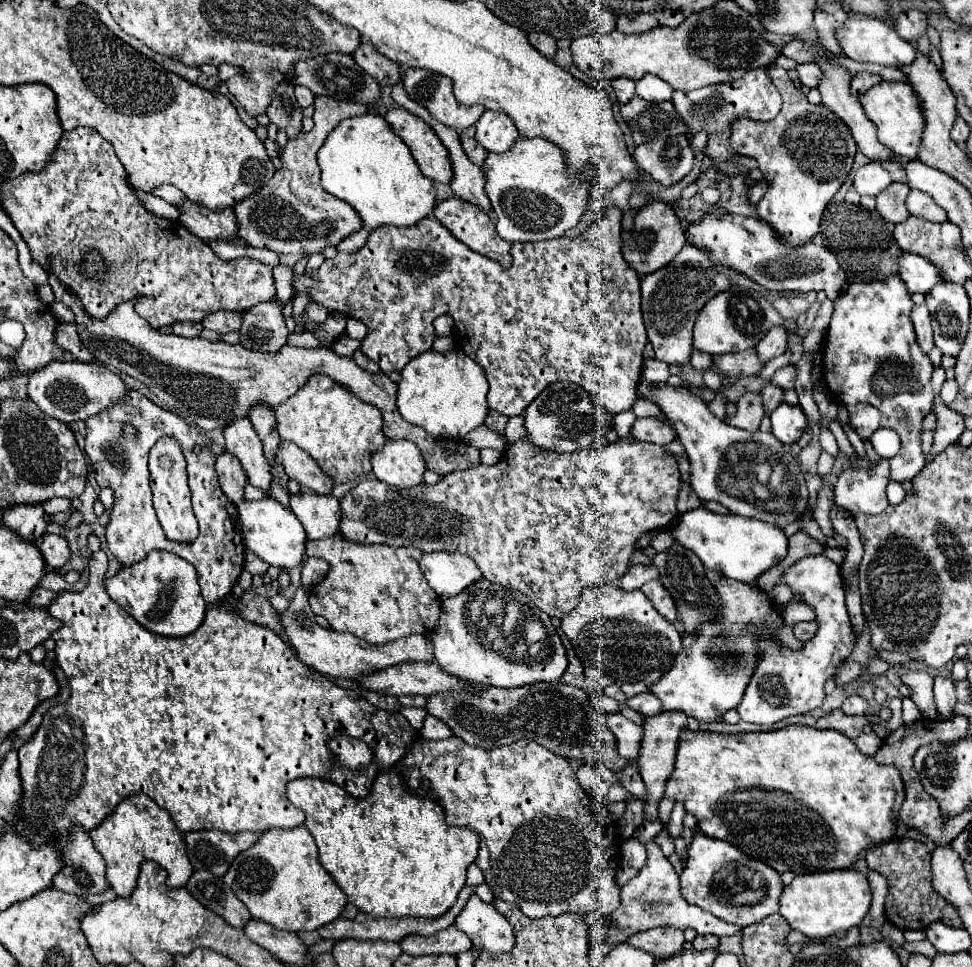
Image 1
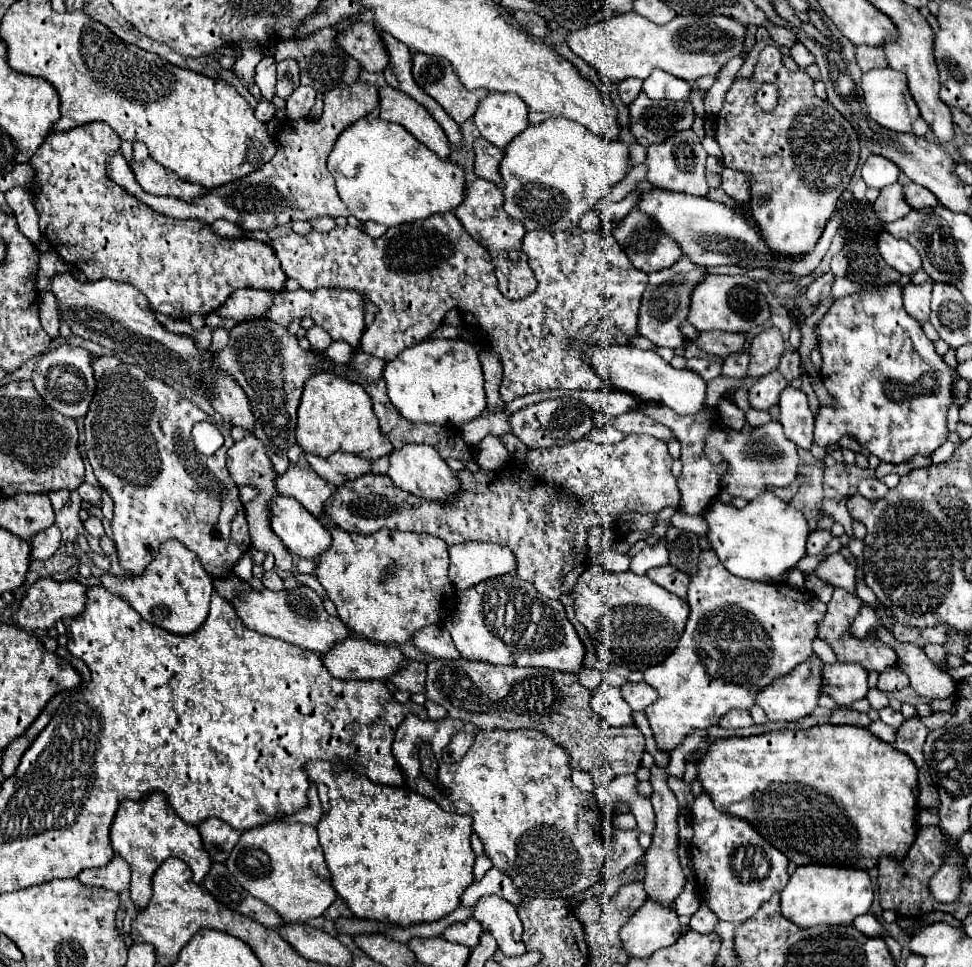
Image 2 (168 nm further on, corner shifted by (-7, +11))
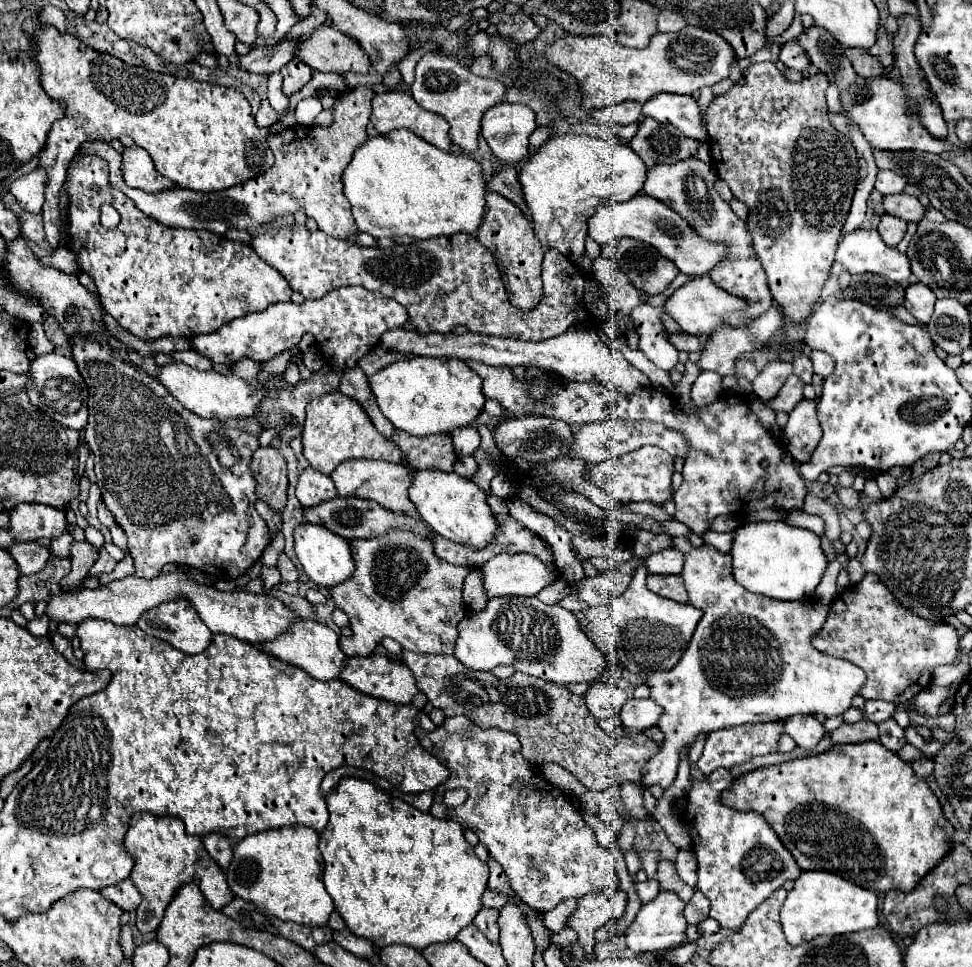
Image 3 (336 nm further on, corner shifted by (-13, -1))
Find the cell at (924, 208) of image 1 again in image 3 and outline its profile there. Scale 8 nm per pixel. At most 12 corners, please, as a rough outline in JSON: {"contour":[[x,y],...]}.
{"contour":[[906,193],[886,195],[884,213],[920,221],[926,207]]}

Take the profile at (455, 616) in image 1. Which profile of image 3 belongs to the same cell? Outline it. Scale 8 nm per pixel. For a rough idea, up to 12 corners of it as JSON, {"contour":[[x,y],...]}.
{"contour":[[494,597],[458,625],[454,655],[558,685],[590,683],[606,657],[574,613]]}

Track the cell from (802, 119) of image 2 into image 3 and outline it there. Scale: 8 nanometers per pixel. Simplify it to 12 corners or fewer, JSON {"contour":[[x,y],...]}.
{"contour":[[754,63],[706,109],[784,323],[820,299],[858,181],[826,73]]}

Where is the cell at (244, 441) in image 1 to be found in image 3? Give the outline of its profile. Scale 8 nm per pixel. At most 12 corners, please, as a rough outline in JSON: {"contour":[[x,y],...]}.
{"contour":[[162,365],[156,379],[204,419],[250,417],[264,395],[232,373]]}

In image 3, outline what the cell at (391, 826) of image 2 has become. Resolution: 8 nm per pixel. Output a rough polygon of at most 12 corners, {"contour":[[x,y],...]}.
{"contour":[[358,777],[326,795],[322,881],[376,949],[448,943],[488,865],[460,823]]}

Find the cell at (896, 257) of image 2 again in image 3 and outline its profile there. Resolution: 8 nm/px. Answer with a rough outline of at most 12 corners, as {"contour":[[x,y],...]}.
{"contour":[[876,229],[842,237],[836,261],[850,275],[878,273],[896,283],[912,275],[908,257]]}

